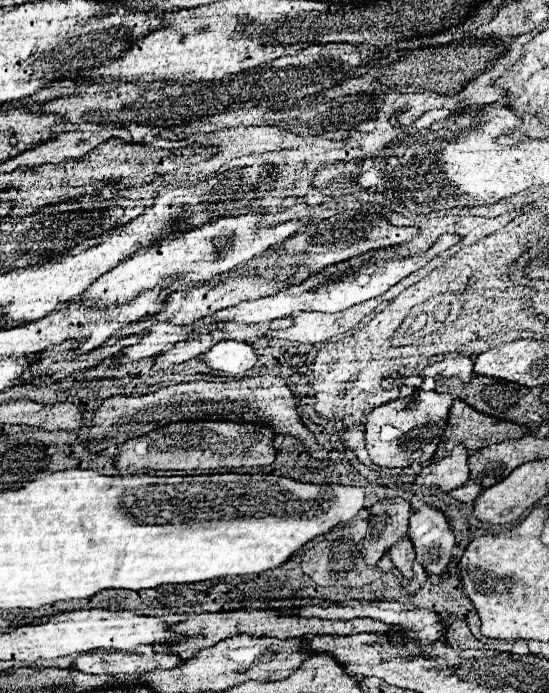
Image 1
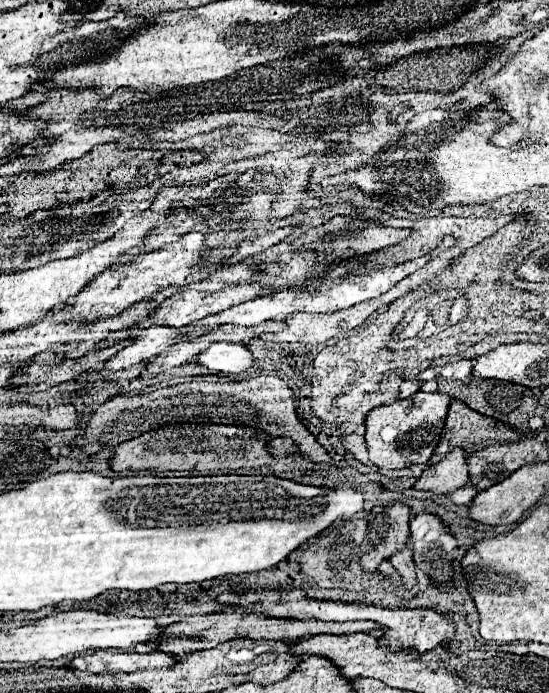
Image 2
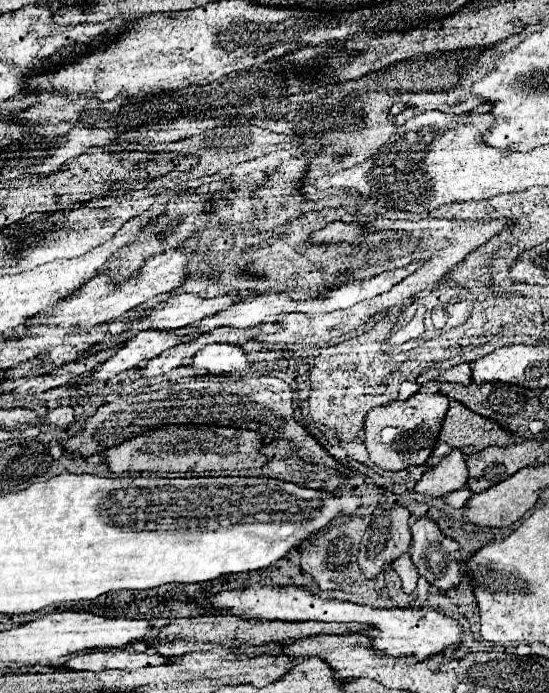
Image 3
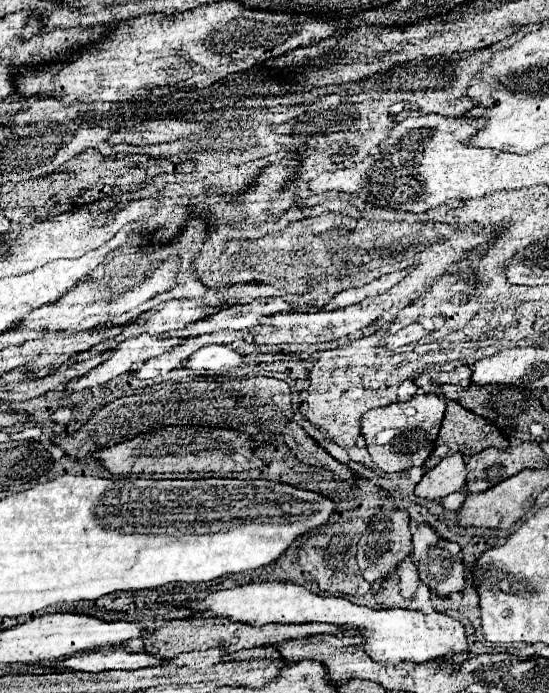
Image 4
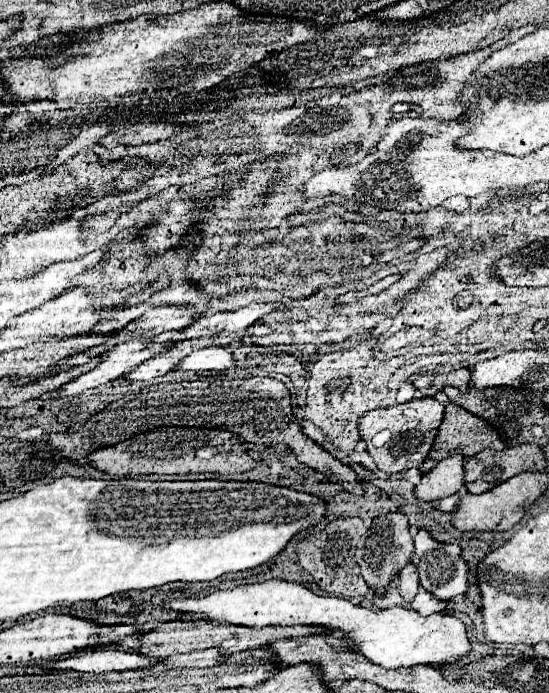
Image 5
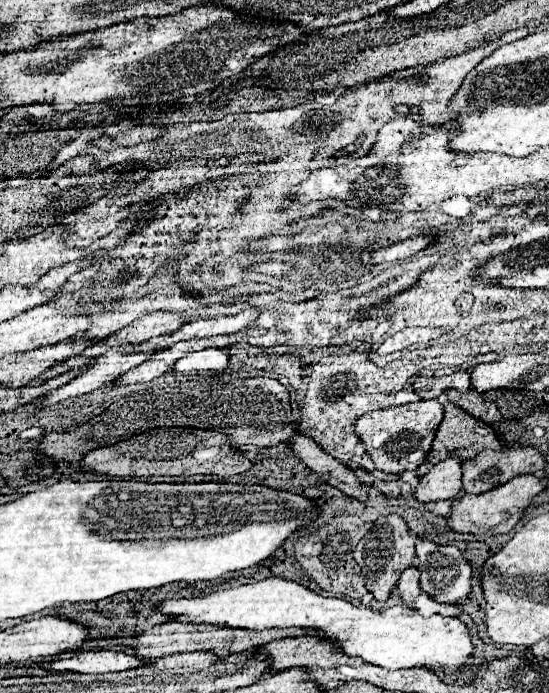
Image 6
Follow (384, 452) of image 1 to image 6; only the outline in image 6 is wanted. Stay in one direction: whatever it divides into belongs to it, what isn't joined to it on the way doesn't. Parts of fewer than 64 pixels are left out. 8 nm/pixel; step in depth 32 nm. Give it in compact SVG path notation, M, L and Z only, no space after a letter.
M418 400L360 416L356 422L356 434L366 444L366 452L370 454L378 470L388 474L400 474L404 470L416 470L424 462L436 430L442 422L442 416L444 408L438 400Z

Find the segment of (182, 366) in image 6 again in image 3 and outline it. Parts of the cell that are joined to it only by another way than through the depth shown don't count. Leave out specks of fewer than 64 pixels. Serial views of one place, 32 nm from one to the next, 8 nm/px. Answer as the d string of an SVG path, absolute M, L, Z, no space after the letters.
M212 344L195 354L192 366L206 369L210 374L232 374L250 366L248 354L236 344Z

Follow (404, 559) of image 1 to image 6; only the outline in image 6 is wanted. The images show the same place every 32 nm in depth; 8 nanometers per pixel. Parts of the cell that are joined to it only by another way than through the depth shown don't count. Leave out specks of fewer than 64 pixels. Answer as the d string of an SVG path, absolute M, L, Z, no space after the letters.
M414 566L406 568L398 580L398 594L402 596L404 604L412 608L412 600L420 594L420 584L418 584L418 570Z

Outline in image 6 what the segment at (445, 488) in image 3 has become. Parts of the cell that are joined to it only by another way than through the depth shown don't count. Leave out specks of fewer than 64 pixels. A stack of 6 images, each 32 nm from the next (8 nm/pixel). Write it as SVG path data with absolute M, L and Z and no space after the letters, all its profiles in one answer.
M450 456L438 462L426 476L420 478L414 496L420 502L432 502L454 498L458 496L460 490L462 490L462 460Z

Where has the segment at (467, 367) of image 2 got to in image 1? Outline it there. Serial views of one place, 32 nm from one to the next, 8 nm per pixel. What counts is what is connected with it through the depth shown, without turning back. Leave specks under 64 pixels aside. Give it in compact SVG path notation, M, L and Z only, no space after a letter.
M446 354L438 362L428 364L422 376L458 376L462 382L468 382L472 378L472 358L464 354Z

